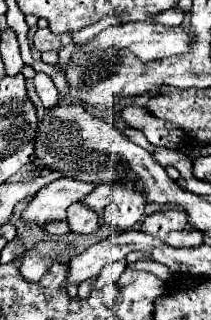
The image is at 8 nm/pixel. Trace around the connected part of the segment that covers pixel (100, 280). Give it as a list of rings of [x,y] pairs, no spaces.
[[[127,261],[109,263],[109,265],[99,273],[99,277],[97,277],[97,281],[95,281],[93,289],[101,289],[101,287],[105,287],[105,285],[109,285],[109,283],[117,283],[117,279],[121,277],[121,267],[123,267],[123,271],[125,271]]]

